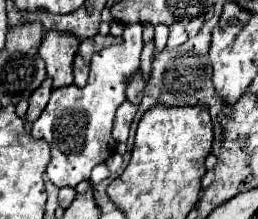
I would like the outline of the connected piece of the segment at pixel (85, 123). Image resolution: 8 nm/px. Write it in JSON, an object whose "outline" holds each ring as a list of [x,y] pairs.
{"outline":[[[127,25],[127,29],[123,31],[123,43],[121,45],[113,45],[107,49],[101,49],[97,55],[93,55],[91,59],[91,71],[89,71],[89,79],[87,85],[81,89],[77,85],[67,85],[67,87],[59,87],[51,93],[51,99],[47,103],[47,107],[43,109],[43,113],[39,115],[39,119],[33,123],[31,135],[33,137],[43,137],[49,147],[51,147],[51,161],[47,165],[47,177],[55,187],[77,187],[81,181],[89,181],[91,169],[103,161],[107,161],[107,157],[111,157],[115,153],[115,139],[111,137],[111,129],[113,129],[113,117],[115,111],[119,109],[119,105],[127,99],[125,97],[125,89],[127,89],[127,79],[139,69],[139,55],[143,49],[143,37],[141,37],[141,25]]]}

